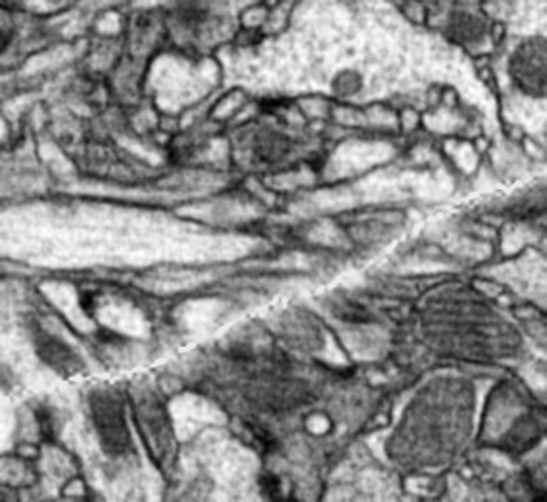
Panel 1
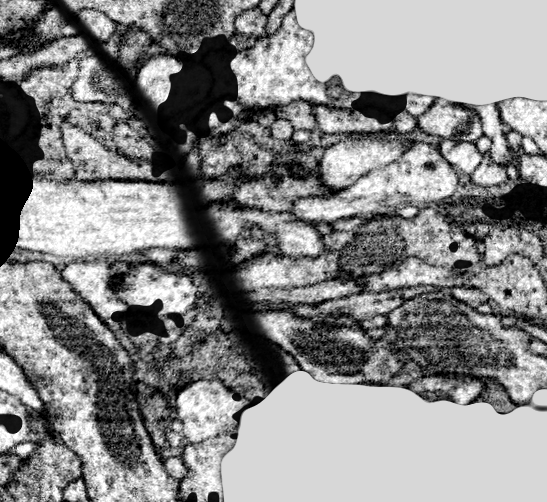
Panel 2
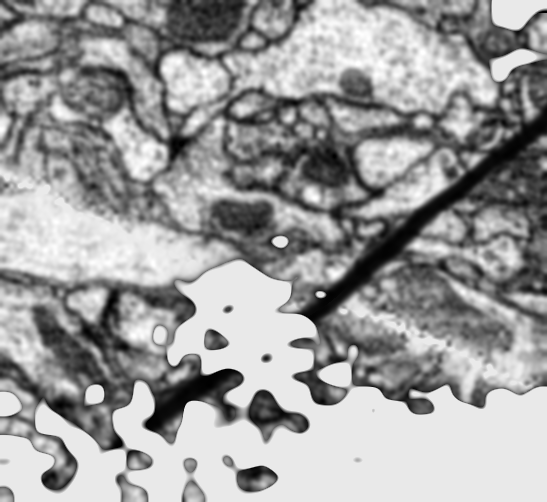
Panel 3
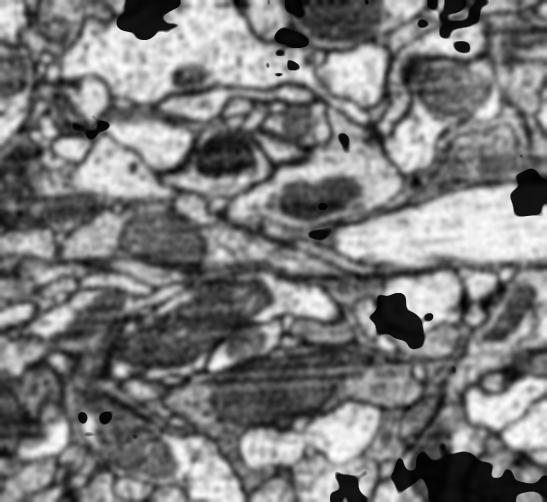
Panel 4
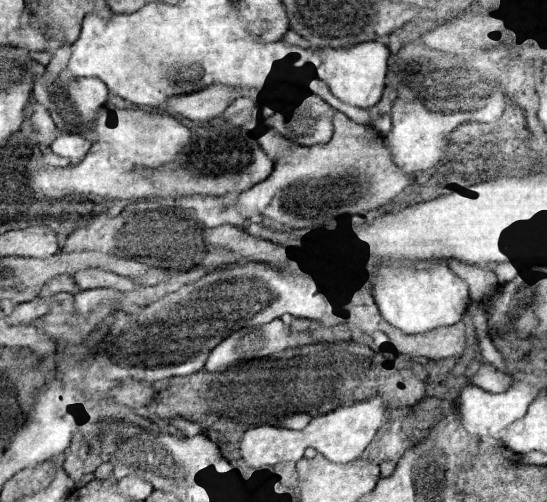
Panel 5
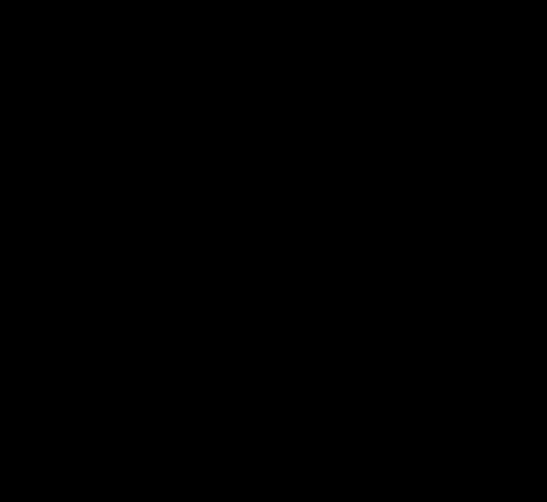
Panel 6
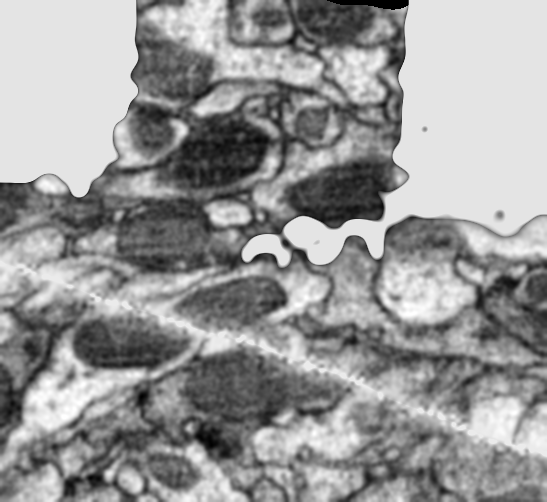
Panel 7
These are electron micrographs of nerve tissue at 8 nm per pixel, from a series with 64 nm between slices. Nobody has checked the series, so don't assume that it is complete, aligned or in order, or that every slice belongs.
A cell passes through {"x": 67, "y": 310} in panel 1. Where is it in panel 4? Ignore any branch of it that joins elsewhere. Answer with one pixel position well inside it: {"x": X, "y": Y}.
{"x": 479, "y": 285}

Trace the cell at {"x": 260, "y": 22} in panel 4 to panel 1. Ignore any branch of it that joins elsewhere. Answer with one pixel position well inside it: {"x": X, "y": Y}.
{"x": 253, "y": 18}

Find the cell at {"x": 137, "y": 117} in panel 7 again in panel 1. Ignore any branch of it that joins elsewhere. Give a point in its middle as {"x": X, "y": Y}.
{"x": 353, "y": 157}

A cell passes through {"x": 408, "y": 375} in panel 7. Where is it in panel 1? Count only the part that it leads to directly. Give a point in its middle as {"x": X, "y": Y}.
{"x": 249, "y": 389}

